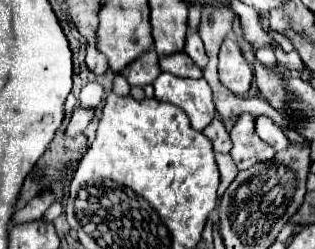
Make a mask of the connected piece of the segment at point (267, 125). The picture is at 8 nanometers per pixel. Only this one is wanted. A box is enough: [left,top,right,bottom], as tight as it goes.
[256,117,288,151]

